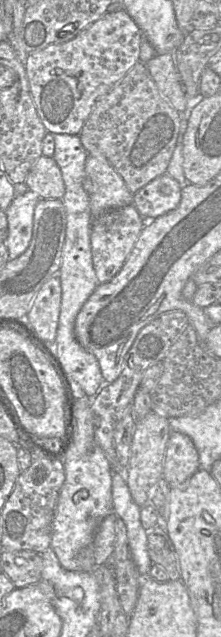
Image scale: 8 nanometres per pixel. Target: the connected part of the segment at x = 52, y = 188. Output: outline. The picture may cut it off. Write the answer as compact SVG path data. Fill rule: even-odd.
M41 155L30 169L25 184L41 199L62 199L65 184L62 173L52 157Z

